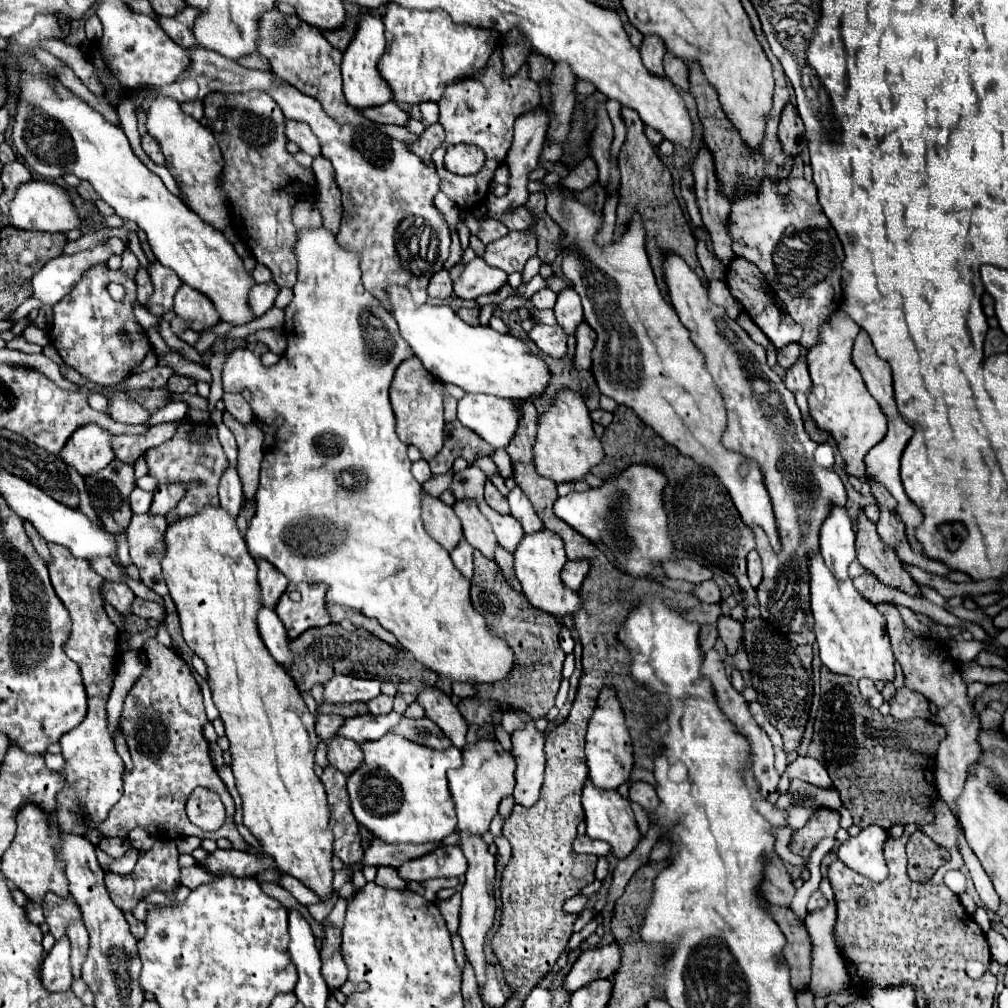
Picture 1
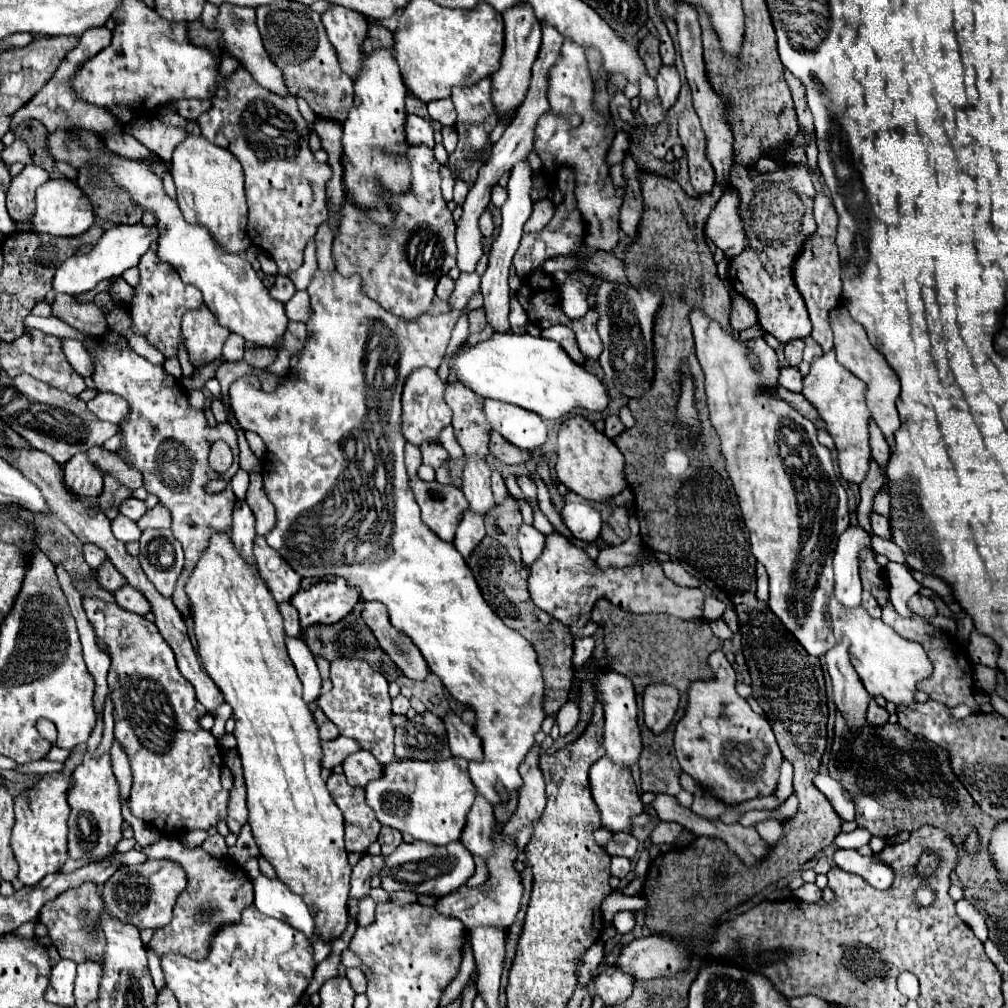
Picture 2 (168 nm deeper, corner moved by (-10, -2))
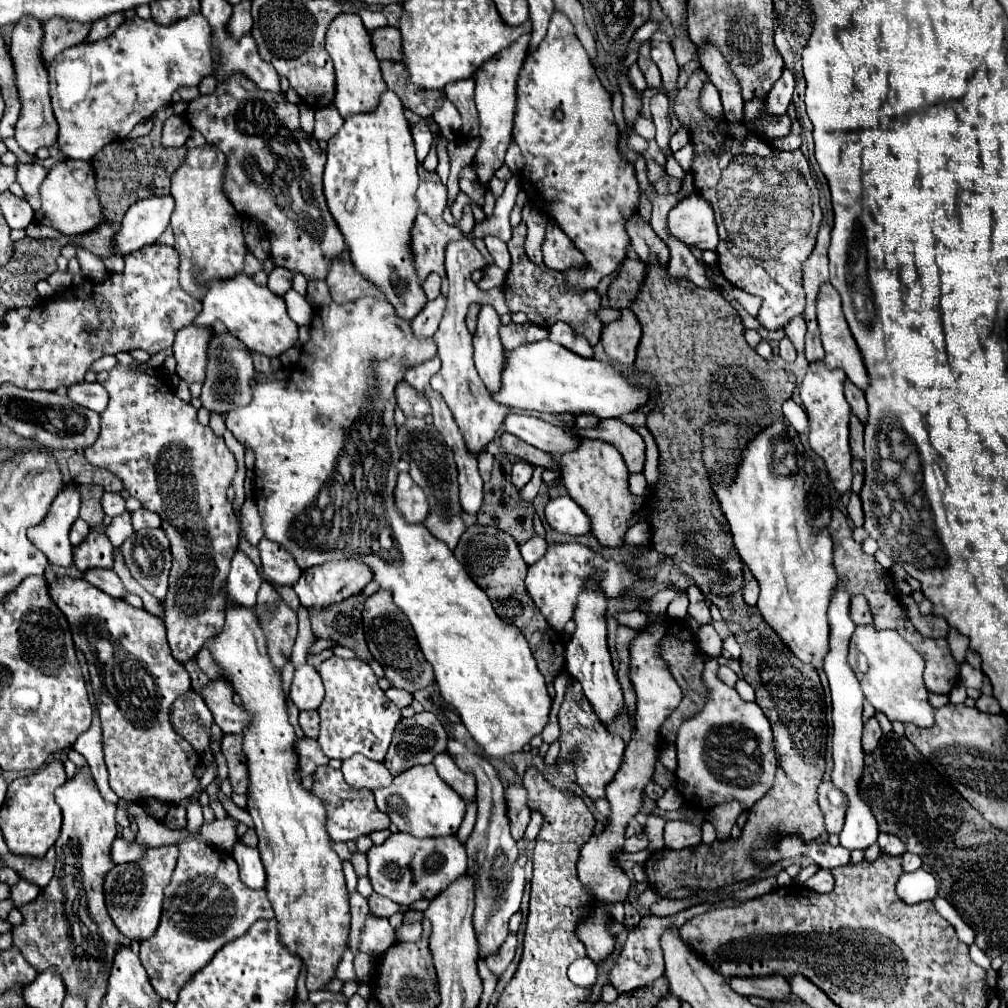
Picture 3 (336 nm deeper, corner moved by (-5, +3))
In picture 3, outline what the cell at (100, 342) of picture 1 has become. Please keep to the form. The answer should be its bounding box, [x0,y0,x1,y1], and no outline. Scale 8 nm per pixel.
[85,363,239,665]

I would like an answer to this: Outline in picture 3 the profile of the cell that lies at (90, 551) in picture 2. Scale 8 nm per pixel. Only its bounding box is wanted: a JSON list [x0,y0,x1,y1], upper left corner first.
[71,519,89,547]

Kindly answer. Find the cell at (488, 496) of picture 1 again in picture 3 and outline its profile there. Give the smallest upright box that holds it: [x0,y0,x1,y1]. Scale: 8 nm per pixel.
[479,451,493,483]

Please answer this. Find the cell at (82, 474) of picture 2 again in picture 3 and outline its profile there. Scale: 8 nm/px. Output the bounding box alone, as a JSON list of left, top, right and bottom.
[29,485,81,567]

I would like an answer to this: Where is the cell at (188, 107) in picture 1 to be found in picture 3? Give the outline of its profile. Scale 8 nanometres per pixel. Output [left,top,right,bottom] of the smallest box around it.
[173,87,199,103]

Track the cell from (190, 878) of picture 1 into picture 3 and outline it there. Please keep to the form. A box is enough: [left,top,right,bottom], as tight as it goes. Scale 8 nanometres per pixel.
[141,805,273,1003]

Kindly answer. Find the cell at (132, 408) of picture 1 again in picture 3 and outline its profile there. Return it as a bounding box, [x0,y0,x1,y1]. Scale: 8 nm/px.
[69,383,109,413]

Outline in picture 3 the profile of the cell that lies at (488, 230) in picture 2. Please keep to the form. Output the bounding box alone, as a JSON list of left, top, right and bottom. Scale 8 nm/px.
[483,235,511,271]

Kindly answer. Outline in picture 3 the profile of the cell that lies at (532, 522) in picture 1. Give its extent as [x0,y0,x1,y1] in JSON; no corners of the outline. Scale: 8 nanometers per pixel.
[511,461,533,489]

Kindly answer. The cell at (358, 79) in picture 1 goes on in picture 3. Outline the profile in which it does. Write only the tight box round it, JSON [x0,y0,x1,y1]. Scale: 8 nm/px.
[323,91,427,321]

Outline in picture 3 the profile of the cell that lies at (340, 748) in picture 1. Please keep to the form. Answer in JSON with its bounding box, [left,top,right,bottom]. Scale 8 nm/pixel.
[343,755,393,789]

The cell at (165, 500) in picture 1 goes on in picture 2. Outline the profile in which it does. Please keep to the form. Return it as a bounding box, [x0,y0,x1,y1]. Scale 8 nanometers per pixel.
[136,504,170,530]

